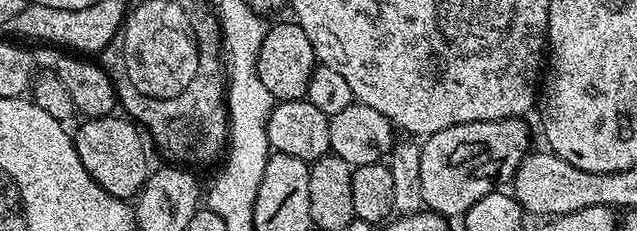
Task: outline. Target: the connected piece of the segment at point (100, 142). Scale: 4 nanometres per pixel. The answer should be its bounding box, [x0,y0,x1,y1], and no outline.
[73,113,151,200]

